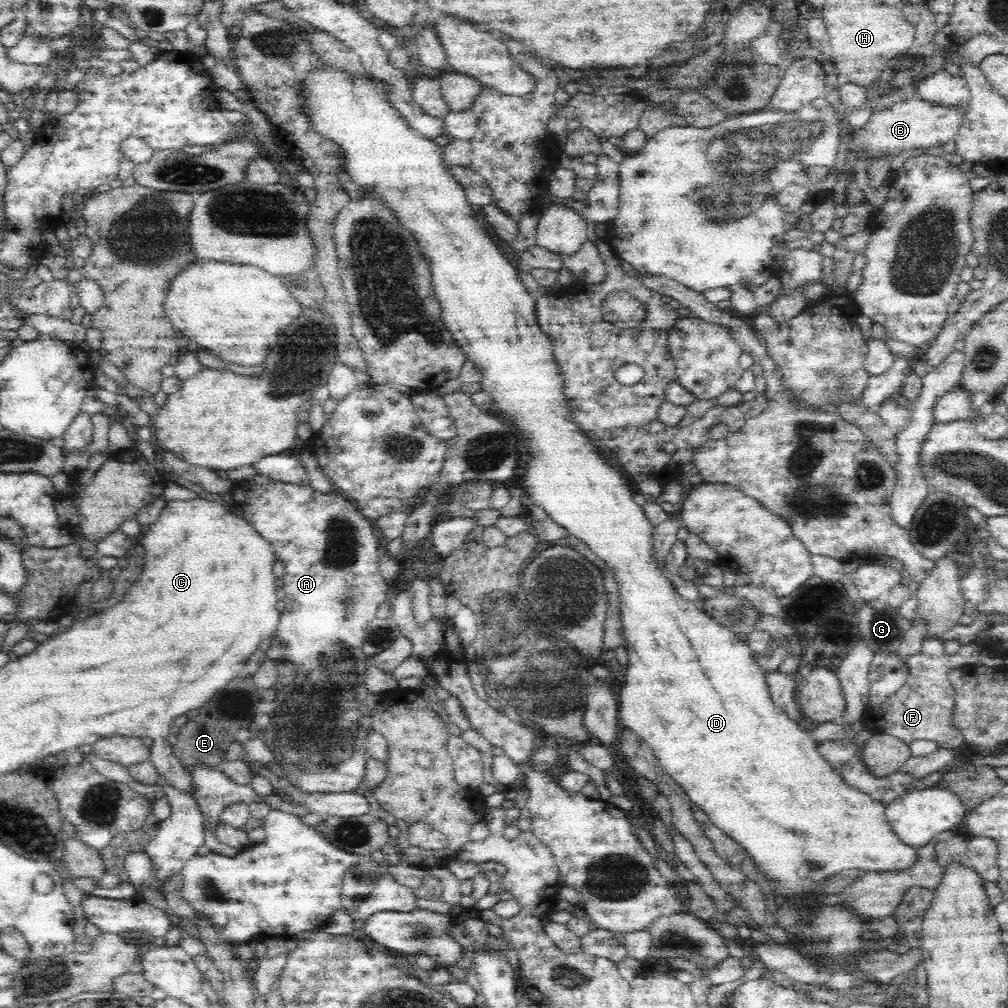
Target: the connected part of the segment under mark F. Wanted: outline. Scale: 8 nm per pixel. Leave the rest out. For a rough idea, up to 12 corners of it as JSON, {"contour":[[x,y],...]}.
{"contour":[[925,640],[906,683],[866,728],[954,751],[949,671],[979,662],[978,644],[946,654]]}

